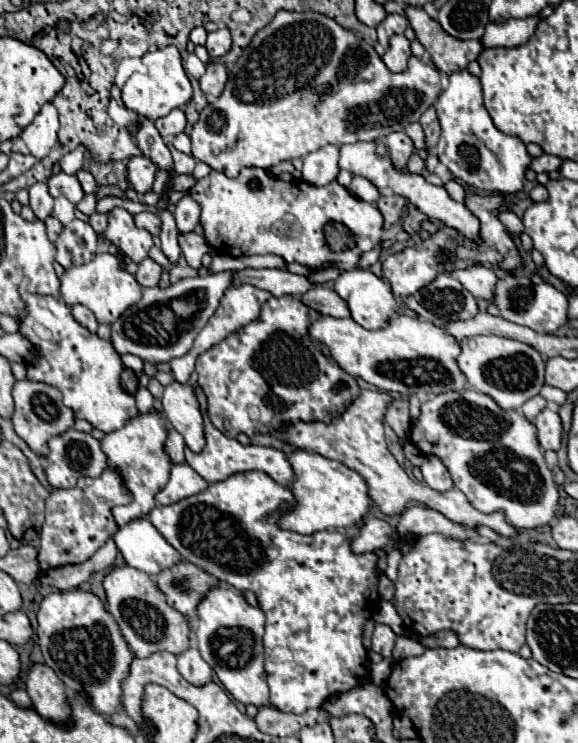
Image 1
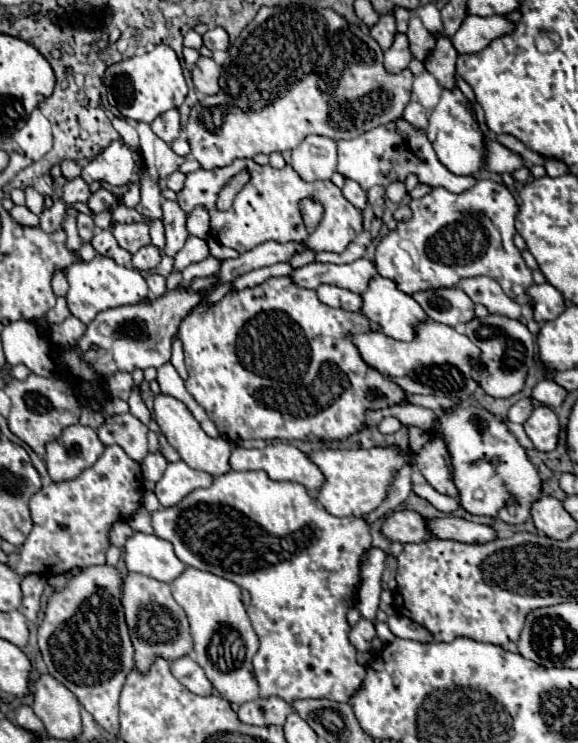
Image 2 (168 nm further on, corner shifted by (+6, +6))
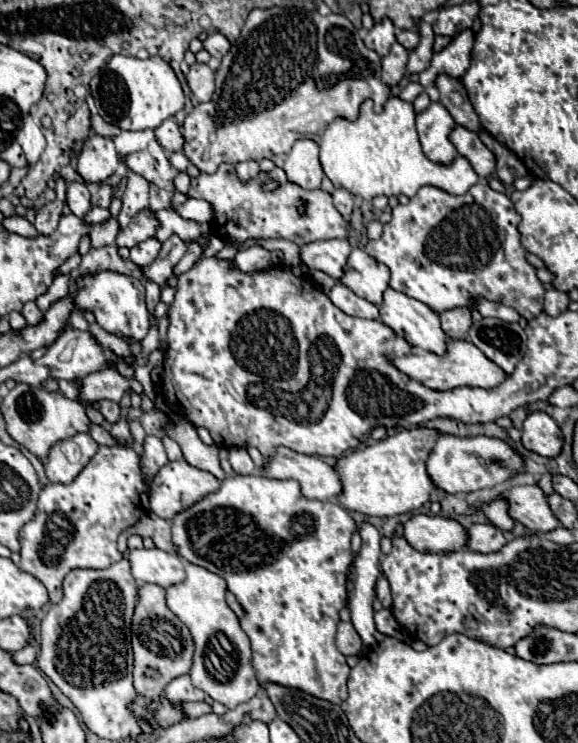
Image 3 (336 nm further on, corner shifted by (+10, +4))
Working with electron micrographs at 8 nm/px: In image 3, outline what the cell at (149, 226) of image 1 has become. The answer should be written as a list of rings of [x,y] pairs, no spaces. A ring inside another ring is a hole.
[[[110,217],[110,219],[104,221],[104,223],[92,225],[92,231],[90,231],[90,243],[92,243],[92,247],[114,245],[116,233],[118,233],[118,221],[116,221],[114,217]]]

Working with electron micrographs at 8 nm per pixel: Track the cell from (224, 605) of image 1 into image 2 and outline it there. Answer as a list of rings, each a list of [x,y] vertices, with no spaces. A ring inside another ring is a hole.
[[[188,567],[174,581],[172,593],[190,621],[190,633],[194,639],[192,657],[206,671],[206,677],[216,691],[230,703],[238,705],[258,699],[258,681],[252,673],[252,657],[258,651],[258,637],[252,629],[240,587],[214,573]]]

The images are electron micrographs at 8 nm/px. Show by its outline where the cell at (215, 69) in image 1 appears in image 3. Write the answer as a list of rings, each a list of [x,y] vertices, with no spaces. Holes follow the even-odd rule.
[[[194,63],[190,65],[186,83],[198,101],[210,101],[214,93],[214,71],[210,71],[210,67],[204,63]]]

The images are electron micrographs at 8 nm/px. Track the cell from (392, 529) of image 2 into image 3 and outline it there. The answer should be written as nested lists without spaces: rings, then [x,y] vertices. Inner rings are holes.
[[[414,515],[404,523],[406,541],[422,553],[454,553],[468,543],[466,529],[456,519]]]

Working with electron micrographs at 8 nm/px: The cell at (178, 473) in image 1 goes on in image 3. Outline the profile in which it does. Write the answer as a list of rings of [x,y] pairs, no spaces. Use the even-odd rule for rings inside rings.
[[[184,459],[172,461],[172,463],[164,465],[150,483],[150,511],[156,513],[158,517],[170,521],[174,515],[190,509],[194,503],[198,503],[206,495],[218,491],[218,487],[220,487],[220,481],[212,473],[190,467],[190,463],[186,463]]]

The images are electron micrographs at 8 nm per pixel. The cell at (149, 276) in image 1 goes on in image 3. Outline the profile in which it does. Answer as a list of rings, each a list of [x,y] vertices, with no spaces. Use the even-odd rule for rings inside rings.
[[[150,237],[150,239],[138,243],[138,245],[134,245],[134,247],[130,249],[130,259],[132,259],[136,265],[140,265],[140,267],[150,265],[150,263],[158,257],[160,247],[162,247],[160,241],[158,241],[156,237]]]

